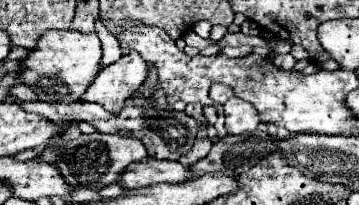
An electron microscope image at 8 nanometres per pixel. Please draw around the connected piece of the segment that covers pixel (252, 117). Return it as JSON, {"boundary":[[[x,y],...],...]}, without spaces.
{"boundary":[[[231,98],[225,104],[225,128],[229,134],[253,132],[259,124],[259,112],[253,104],[243,102],[241,98]]]}

